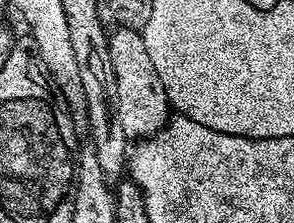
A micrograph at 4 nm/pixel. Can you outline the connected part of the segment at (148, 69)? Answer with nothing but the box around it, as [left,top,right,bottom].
[109,26,171,138]

